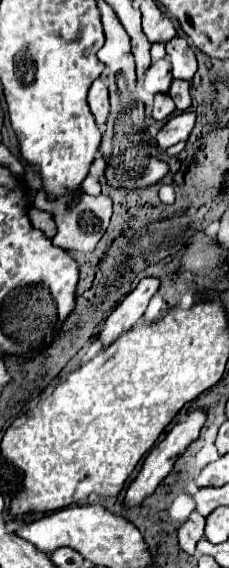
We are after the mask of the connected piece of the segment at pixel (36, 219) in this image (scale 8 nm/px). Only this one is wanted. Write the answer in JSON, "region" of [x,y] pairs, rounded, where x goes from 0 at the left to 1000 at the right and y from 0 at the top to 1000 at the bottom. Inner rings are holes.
{"region":[[[135,364],[135,368],[127,368],[127,382],[135,382],[135,393],[162,396],[179,407],[197,407],[197,414],[205,414],[214,421],[240,417],[240,410],[249,410],[249,396],[240,396],[223,375],[205,375],[205,371],[170,371],[162,364]]]}

